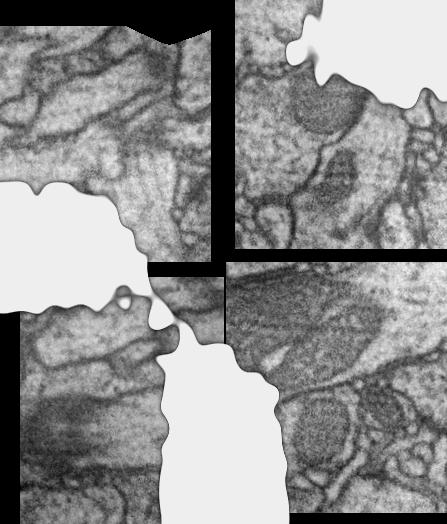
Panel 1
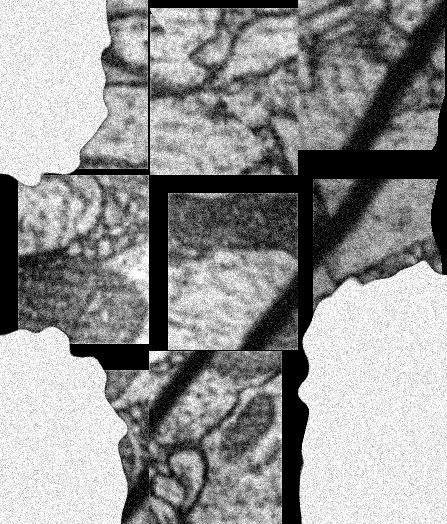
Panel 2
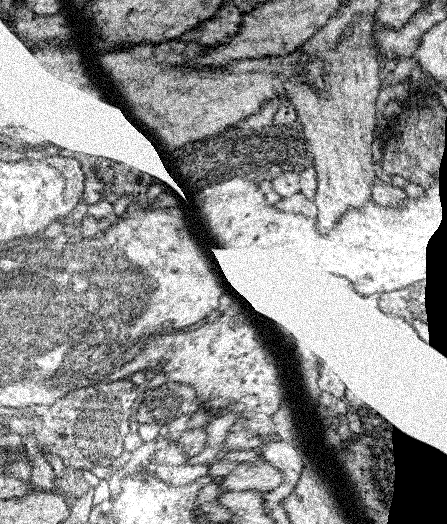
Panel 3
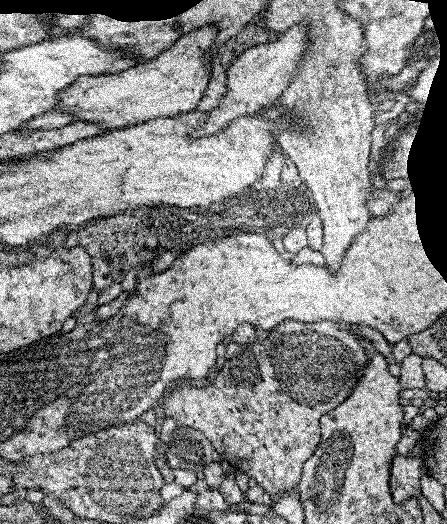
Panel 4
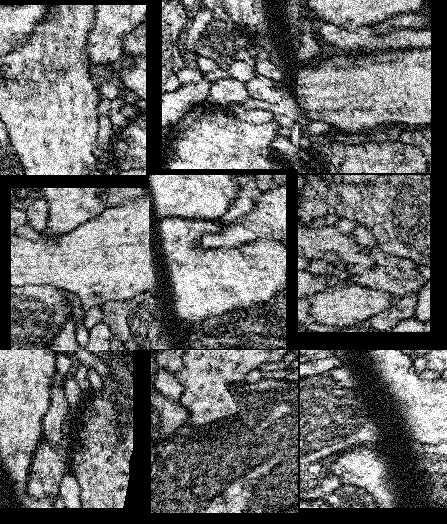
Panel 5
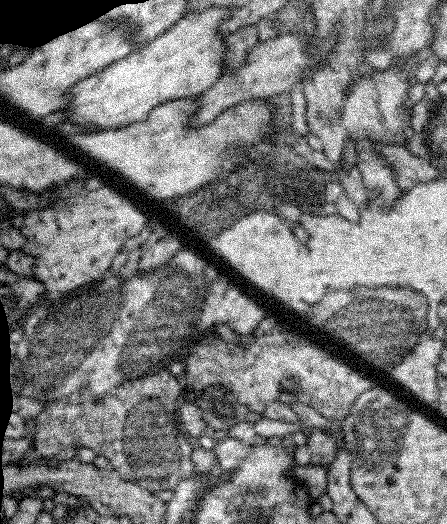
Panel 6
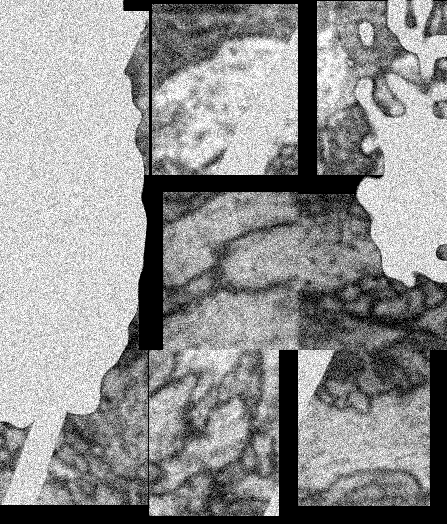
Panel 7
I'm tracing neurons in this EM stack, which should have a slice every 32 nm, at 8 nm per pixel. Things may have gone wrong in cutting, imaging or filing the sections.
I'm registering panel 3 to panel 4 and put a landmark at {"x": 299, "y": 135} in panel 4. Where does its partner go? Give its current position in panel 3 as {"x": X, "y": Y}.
{"x": 307, "y": 83}

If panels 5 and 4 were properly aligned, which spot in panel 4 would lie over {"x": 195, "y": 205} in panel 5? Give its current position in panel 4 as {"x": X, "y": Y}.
{"x": 174, "y": 102}

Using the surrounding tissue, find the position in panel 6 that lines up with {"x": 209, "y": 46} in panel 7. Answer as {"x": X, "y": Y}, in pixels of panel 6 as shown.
{"x": 225, "y": 216}

